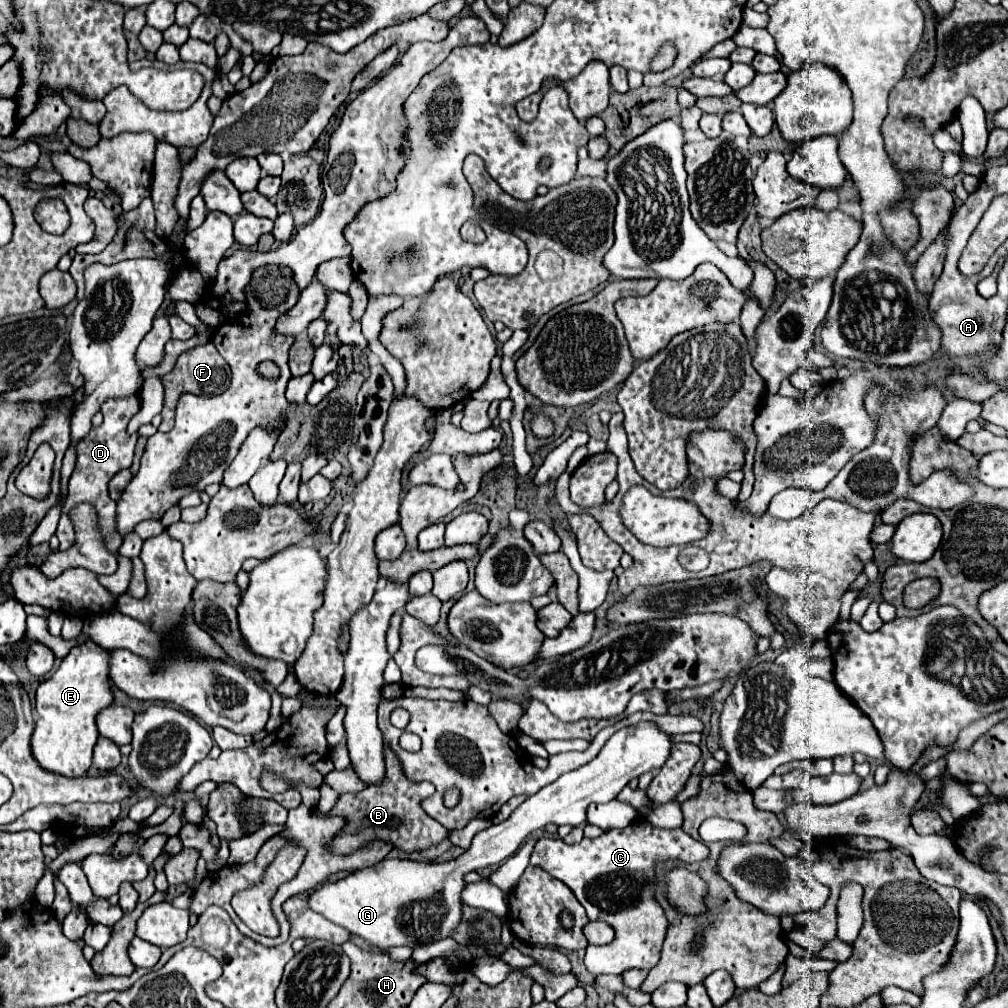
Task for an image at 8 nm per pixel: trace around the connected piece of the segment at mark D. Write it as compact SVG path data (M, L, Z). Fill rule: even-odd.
M129 396L129 398L115 398L107 400L101 406L103 414L103 424L99 428L93 428L79 444L77 444L77 466L73 470L73 476L69 480L69 498L63 506L63 514L57 526L57 538L59 538L59 550L69 550L75 542L75 528L71 526L71 506L77 506L79 502L91 502L95 506L95 512L98 514L98 526L104 538L104 543L113 554L119 552L122 545L122 537L116 529L116 502L109 498L107 492L107 482L115 472L121 468L129 468L133 460L133 450L137 442L137 434L127 436L125 428L127 422L131 420L133 414L137 414L141 408L141 398L139 396Z

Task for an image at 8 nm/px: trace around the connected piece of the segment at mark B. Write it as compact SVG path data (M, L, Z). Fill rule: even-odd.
M389 748L385 750L385 762L387 778L381 786L369 786L357 794L341 794L331 812L327 812L343 814L343 818L347 818L347 826L343 826L343 830L339 830L339 838L335 838L335 854L351 854L351 850L359 850L359 846L367 846L367 842L375 842L375 838L391 842L393 848L411 854L439 844L449 836L449 830L443 828L437 820L429 818L419 804L425 796L435 792L435 786L429 782L407 782L407 778L401 774L399 760Z

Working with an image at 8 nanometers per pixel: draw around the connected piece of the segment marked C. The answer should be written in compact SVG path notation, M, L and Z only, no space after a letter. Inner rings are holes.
M637 818L623 830L609 830L599 838L583 838L575 846L567 846L559 838L545 836L537 840L531 852L531 866L547 870L557 880L565 882L577 900L587 910L589 920L601 920L613 926L615 940L607 946L587 946L584 965L597 974L621 974L629 968L653 968L659 962L663 940L667 934L667 916L663 906L655 900L657 864L671 862L699 862L709 856L709 848L693 840L681 828L661 830Z

